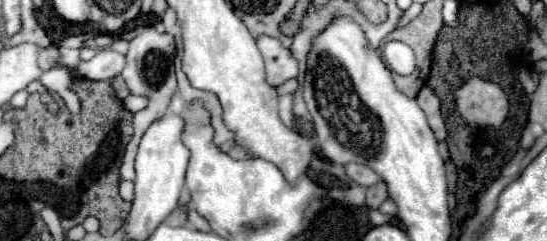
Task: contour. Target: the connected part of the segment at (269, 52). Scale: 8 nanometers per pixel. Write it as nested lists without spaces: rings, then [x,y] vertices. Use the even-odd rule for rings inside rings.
[[[257,36],[257,48],[265,62],[265,78],[271,86],[281,86],[283,82],[299,74],[299,62],[289,48],[285,48],[277,38]]]

